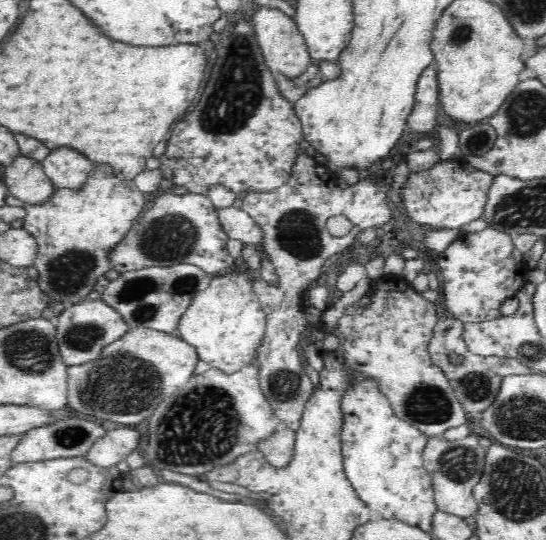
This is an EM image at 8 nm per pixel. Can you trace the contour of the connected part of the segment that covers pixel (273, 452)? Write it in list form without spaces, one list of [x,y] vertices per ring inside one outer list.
[[[279,421],[263,440],[257,442],[256,448],[273,466],[282,467],[290,459],[293,441],[294,429],[290,424]]]

